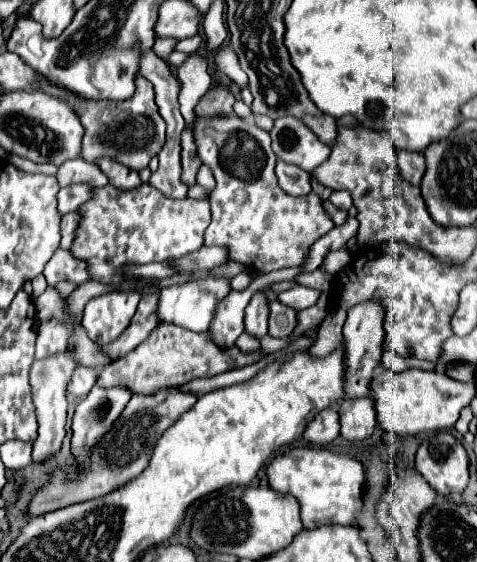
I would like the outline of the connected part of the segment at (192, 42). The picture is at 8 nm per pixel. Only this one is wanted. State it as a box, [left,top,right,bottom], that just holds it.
[177,35,203,53]

